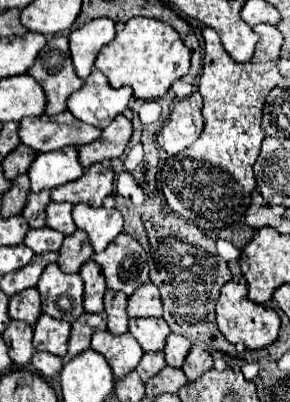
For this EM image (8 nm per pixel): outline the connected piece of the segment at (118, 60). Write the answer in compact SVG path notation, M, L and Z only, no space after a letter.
M132 17L118 31L116 39L106 45L96 57L96 67L108 77L112 87L132 87L138 99L158 99L162 97L174 81L184 77L190 69L190 51L184 47L176 29L168 23L160 23L150 17Z

